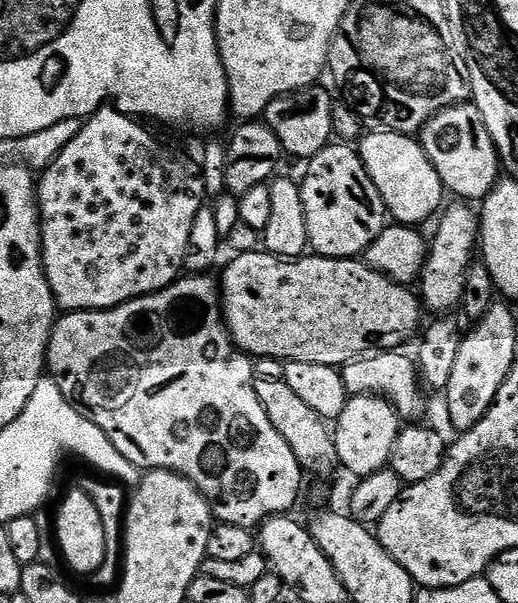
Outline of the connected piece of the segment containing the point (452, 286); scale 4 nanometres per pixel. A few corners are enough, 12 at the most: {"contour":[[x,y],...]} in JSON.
{"contour":[[477,208],[439,216],[418,283],[427,310],[463,304],[482,239]]}

